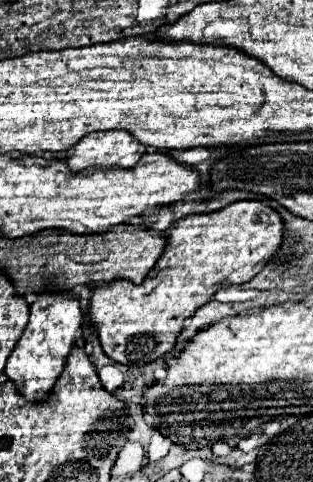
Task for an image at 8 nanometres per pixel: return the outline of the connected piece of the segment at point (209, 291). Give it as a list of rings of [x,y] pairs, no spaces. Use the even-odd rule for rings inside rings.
[[[236,201],[216,213],[174,221],[164,231],[164,255],[142,285],[116,279],[94,287],[90,325],[96,329],[104,353],[122,365],[146,365],[162,357],[174,347],[184,319],[210,301],[218,289],[246,283],[262,271],[280,249],[282,235],[282,219],[260,201]]]

